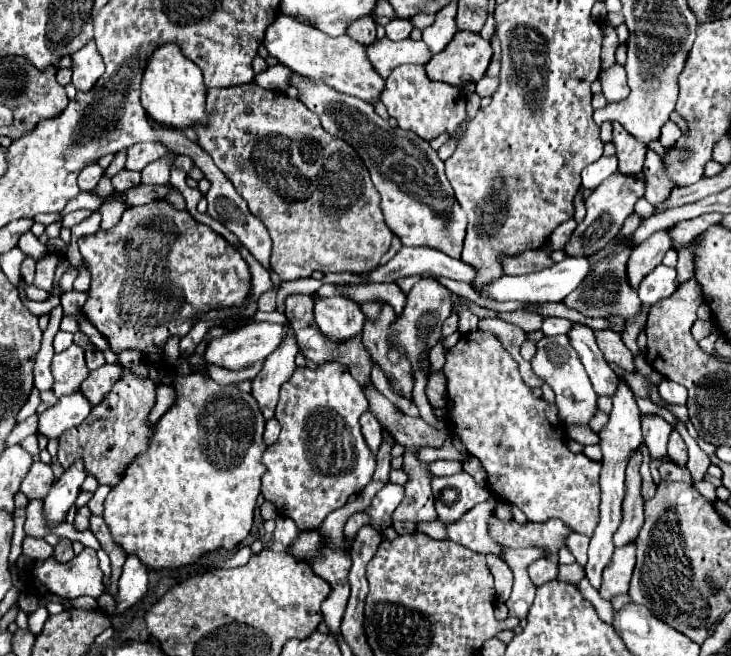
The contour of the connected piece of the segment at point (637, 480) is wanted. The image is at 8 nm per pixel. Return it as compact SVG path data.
M637 451L635 457L629 459L627 465L627 491L625 491L625 499L623 499L623 523L617 529L617 533L613 535L613 543L615 547L623 547L623 545L631 545L637 535L639 529L643 527L643 497L641 497L641 475L639 475L639 467L641 467L643 455Z

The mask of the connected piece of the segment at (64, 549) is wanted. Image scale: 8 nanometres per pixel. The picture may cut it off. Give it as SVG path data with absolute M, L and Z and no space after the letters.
M66 539L66 541L68 542L59 542L54 547L54 557L62 563L69 562L75 556L72 542L68 539Z

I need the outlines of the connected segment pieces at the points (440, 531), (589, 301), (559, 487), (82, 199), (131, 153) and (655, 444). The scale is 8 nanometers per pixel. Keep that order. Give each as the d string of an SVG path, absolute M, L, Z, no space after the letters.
M423 521L423 523L417 523L417 529L421 533L427 533L433 539L445 539L447 537L441 521Z
M637 213L627 217L627 221L623 223L623 229L619 231L619 235L615 239L611 239L599 253L589 257L591 269L589 269L587 277L581 281L579 289L575 289L571 295L567 295L563 299L563 303L567 307L577 309L585 317L617 315L617 317L623 317L625 321L631 319L631 317L637 317L641 313L641 299L637 295L637 289L633 289L629 279L627 279L627 259L629 259L633 247L625 243L625 239L631 237L631 233L635 233L635 229L641 225L641 221L643 221L641 215L637 215Z
M481 329L461 335L459 343L449 349L443 367L447 375L447 425L461 437L469 455L477 457L487 471L487 487L499 493L505 501L515 503L529 521L541 523L549 517L561 519L575 533L591 537L599 523L599 463L583 453L571 453L561 435L565 427L557 417L557 407L533 397L531 389L523 383L517 363L503 349L501 341Z
M80 191L80 193L77 195L76 198L71 199L69 203L65 206L63 211L61 211L61 216L65 216L66 214L74 211L74 210L82 210L82 209L88 209L91 211L97 211L103 203L103 201L106 201L109 199L109 197L113 197L113 195L121 195L121 199L125 201L125 204L128 206L127 198L125 197L124 193L120 193L117 191L112 191L107 197L95 197L92 196L90 193L85 191Z
M151 141L151 143L139 143L139 145L131 145L131 149L127 149L127 163L125 169L131 171L143 171L151 161L165 157L169 151L165 145L159 145L159 141Z
M647 413L641 417L641 425L643 425L643 437L645 437L645 445L649 447L649 455L651 457L661 457L667 453L667 441L669 441L669 433L671 433L671 425L661 417L661 415L653 415Z

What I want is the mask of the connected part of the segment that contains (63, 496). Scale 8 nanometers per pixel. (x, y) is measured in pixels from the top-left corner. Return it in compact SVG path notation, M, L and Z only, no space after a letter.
M77 461L69 469L65 469L65 473L53 483L51 493L43 499L45 517L49 525L61 523L65 519L65 513L75 503L85 477L87 477L87 469L81 461Z

